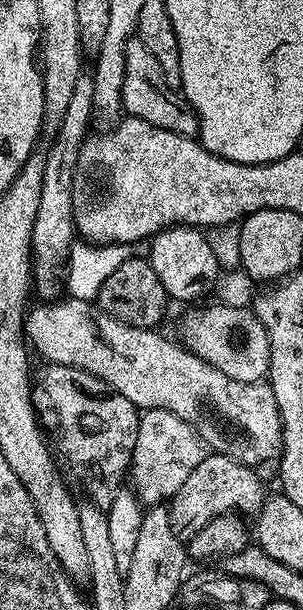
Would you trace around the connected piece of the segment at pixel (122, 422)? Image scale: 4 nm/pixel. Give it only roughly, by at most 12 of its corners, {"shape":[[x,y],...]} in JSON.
{"shape":[[50,364],[31,398],[94,506],[128,478],[140,408]]}

